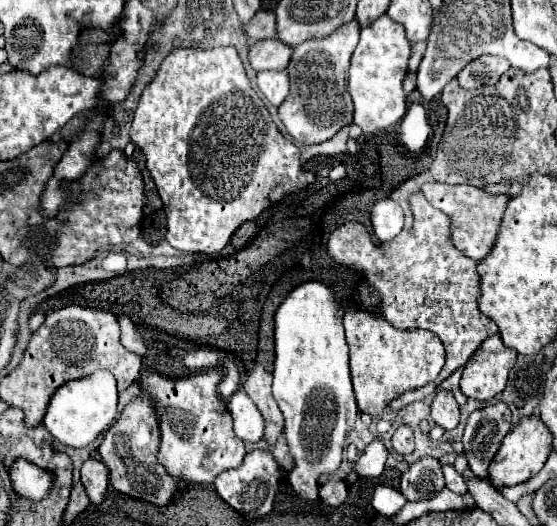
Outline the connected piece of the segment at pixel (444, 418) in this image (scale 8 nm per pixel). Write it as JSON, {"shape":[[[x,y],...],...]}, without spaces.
{"shape":[[[438,390],[436,398],[432,402],[432,420],[442,426],[444,430],[452,430],[460,422],[460,406],[454,398],[452,392],[448,390]]]}

